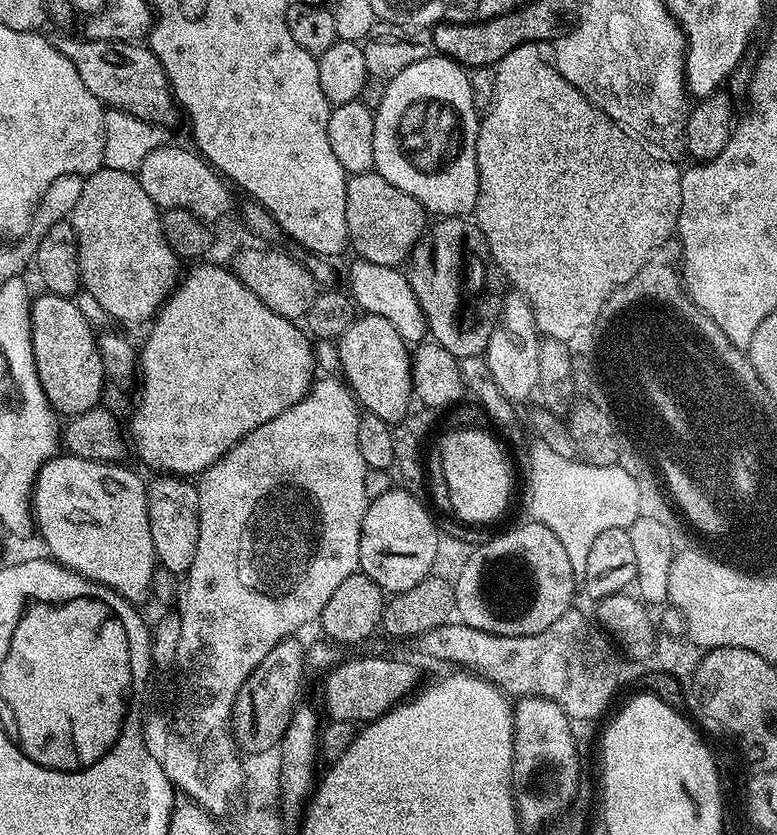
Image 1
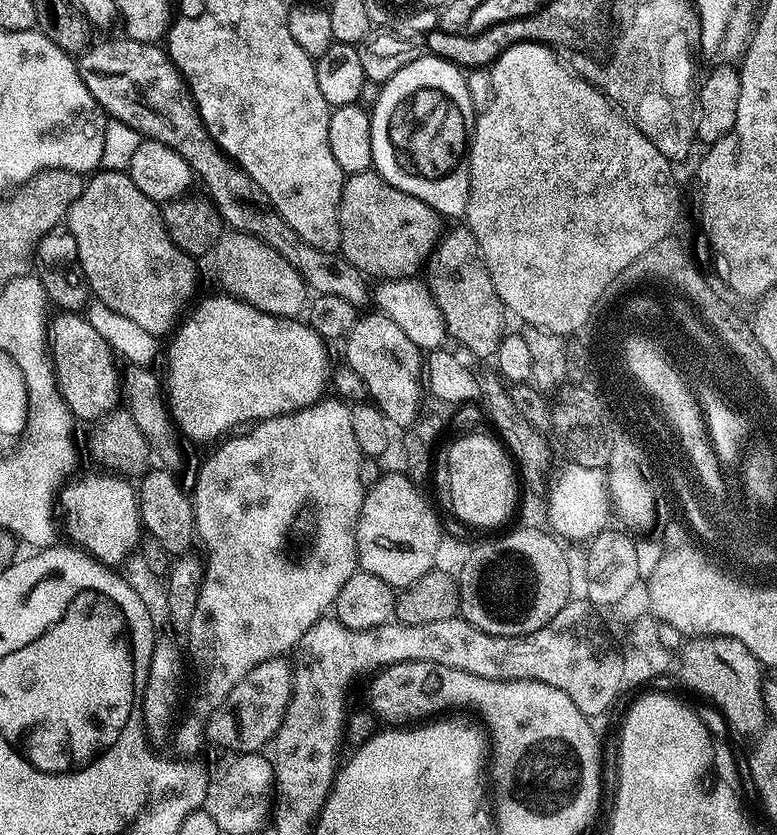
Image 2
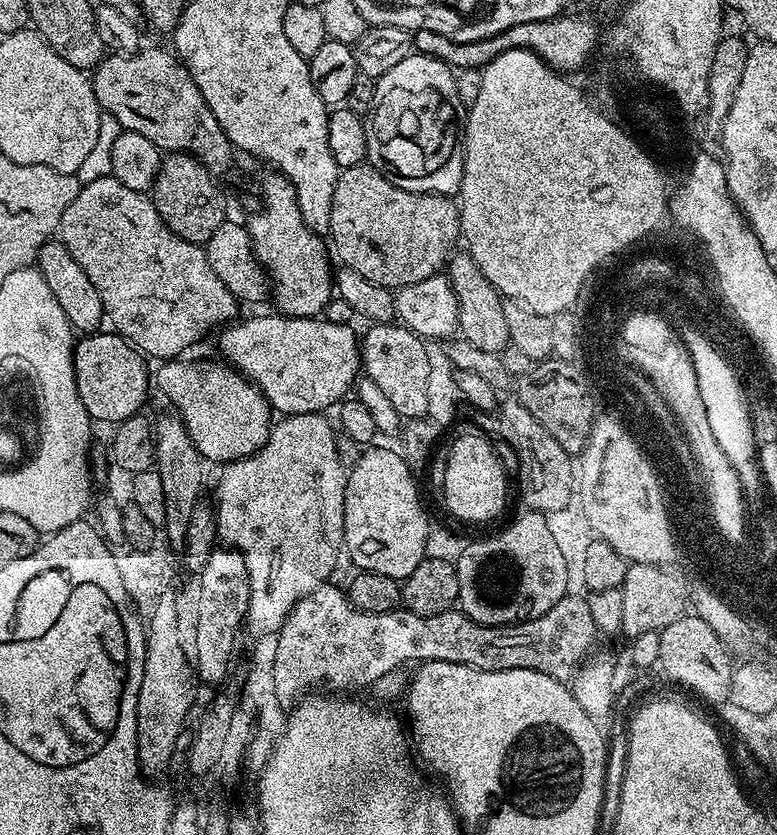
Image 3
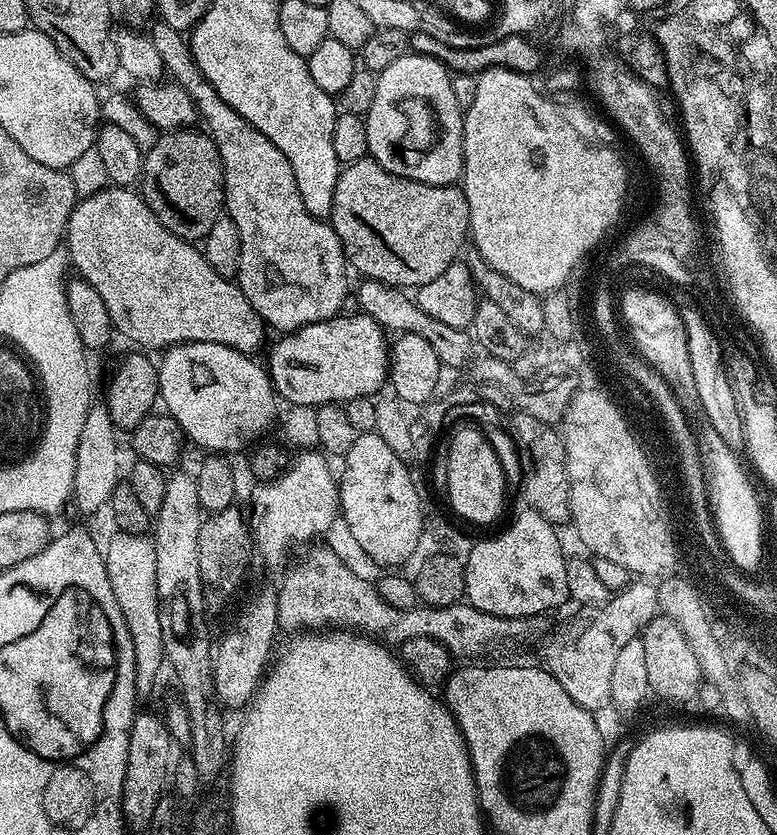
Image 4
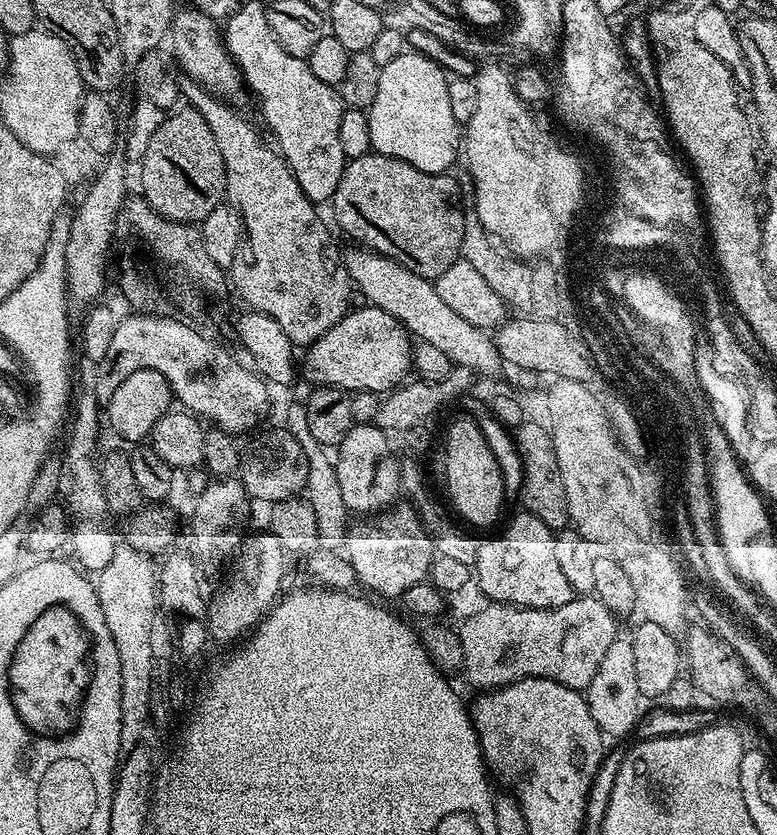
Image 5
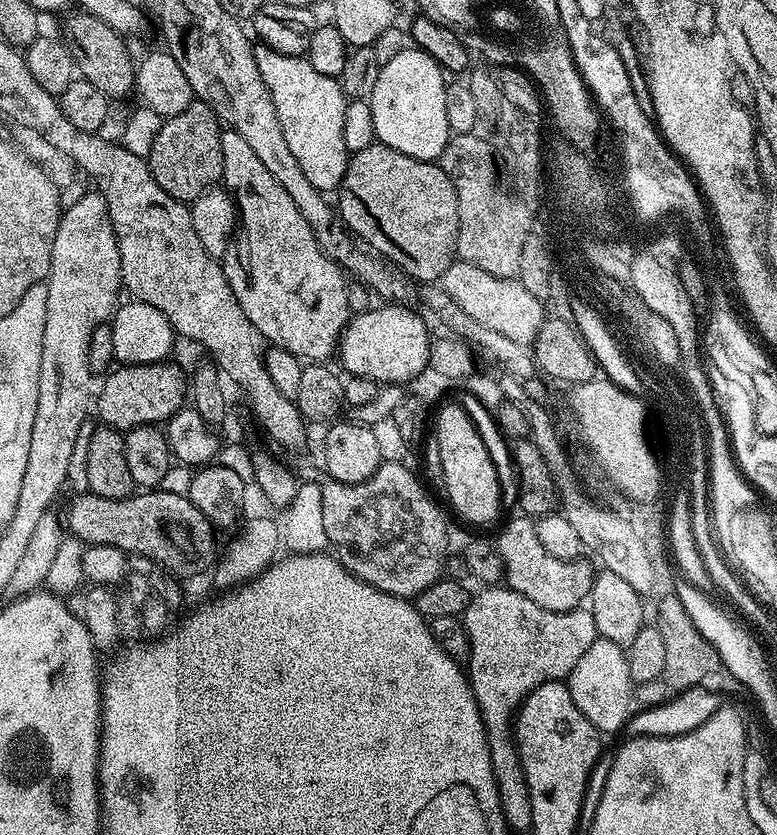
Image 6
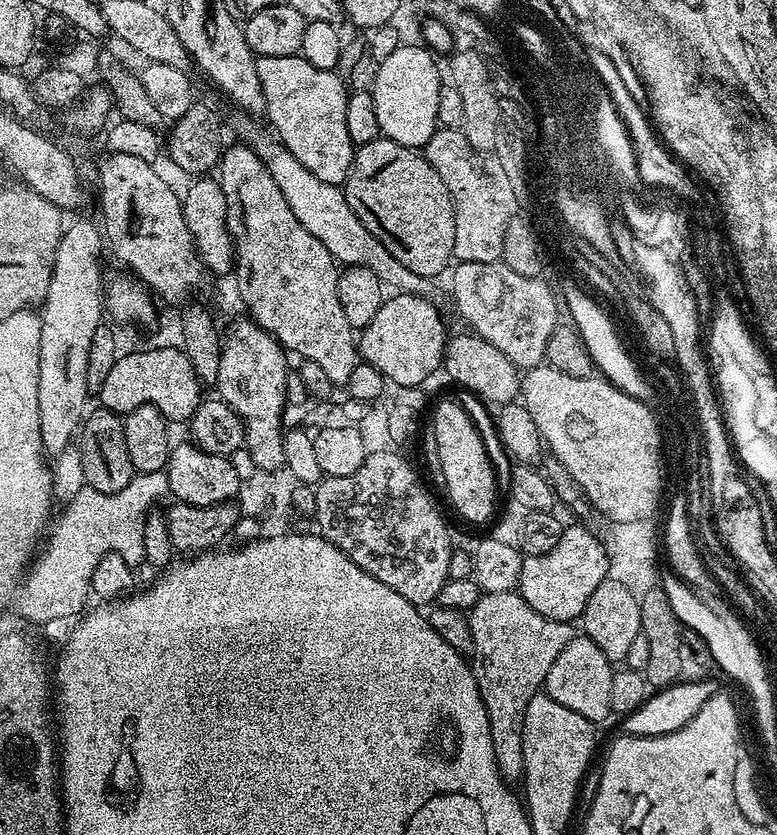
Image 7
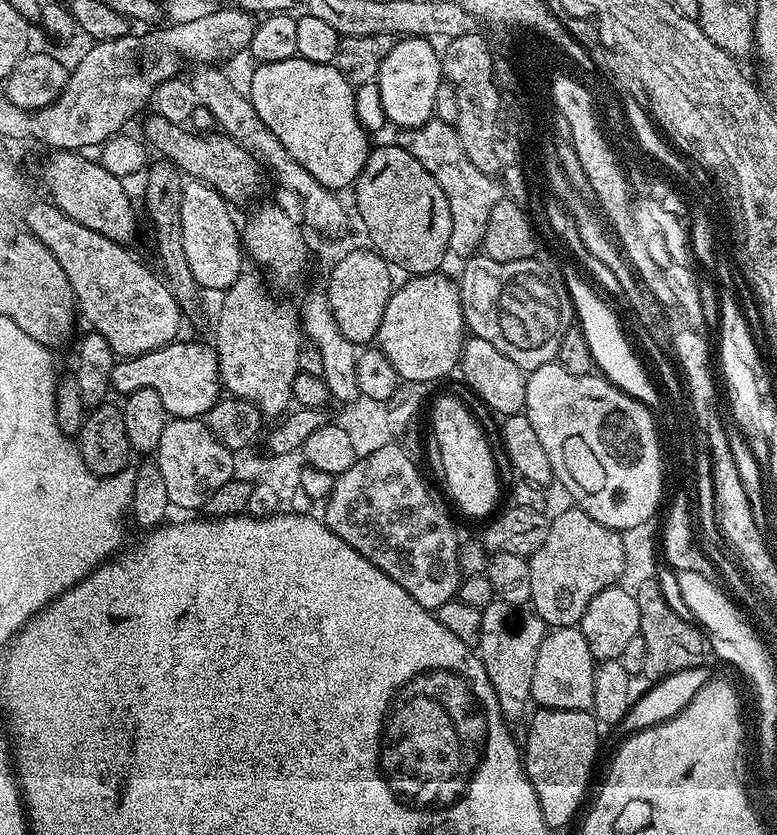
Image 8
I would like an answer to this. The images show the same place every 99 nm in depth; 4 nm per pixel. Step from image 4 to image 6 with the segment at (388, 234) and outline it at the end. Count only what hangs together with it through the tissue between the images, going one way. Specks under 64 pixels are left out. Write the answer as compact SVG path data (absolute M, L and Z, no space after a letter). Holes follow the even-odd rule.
M377 142L366 146L366 150L351 153L338 195L338 216L344 228L353 237L372 244L373 253L379 254L385 261L393 260L406 275L416 280L428 280L424 282L436 282L444 277L453 260L457 259L458 198L454 194L454 182L446 178L439 163L410 158L410 154L402 154Z

